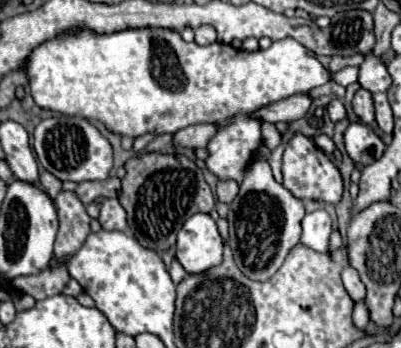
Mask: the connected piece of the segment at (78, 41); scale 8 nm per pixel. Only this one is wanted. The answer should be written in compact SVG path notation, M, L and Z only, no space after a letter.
M87 27L67 31L71 35L53 37L37 45L25 59L25 75L29 81L31 95L41 109L49 109L63 115L77 115L85 119L103 121L113 133L139 137L143 133L175 133L183 127L195 123L219 123L221 129L207 145L209 157L207 167L219 179L243 181L249 163L255 157L255 149L261 145L261 121L247 119L247 115L259 107L287 99L295 93L309 93L311 89L335 81L343 87L351 85L359 77L359 67L343 67L337 73L329 73L319 59L309 53L299 41L287 37L275 41L265 51L243 51L221 41L209 45L187 43L173 29L163 27L143 27L143 29L123 29L115 33L95 33Z

